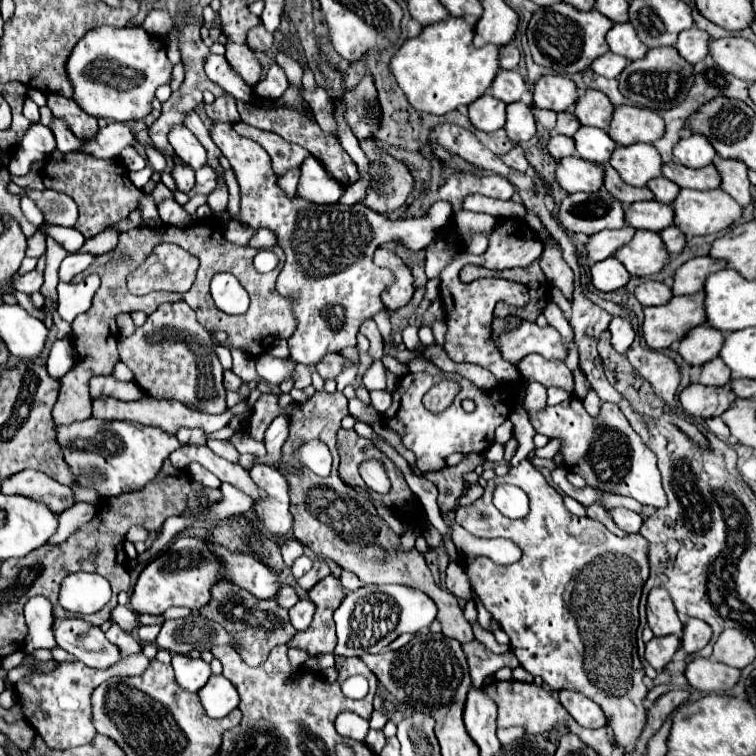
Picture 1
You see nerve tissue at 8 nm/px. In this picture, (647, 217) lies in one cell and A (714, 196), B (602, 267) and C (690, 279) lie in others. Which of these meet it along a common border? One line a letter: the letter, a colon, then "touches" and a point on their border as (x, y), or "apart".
A: touches (673, 213)
B: apart
C: apart

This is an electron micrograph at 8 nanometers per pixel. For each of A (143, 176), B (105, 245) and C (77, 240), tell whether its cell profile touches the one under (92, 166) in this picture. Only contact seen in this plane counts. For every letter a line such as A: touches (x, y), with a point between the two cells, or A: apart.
A: touches (133, 182)
B: touches (100, 232)
C: touches (80, 232)

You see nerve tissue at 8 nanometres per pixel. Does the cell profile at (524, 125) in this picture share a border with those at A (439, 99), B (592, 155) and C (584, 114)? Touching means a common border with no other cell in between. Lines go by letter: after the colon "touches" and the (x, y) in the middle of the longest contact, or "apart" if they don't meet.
A: apart
B: apart
C: apart

